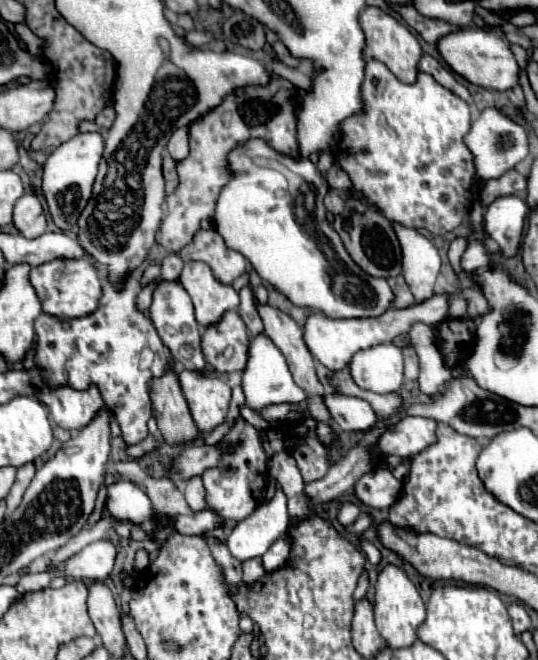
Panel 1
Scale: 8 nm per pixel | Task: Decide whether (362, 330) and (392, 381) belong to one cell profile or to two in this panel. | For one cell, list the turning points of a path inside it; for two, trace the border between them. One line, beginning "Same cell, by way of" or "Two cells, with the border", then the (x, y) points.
Two cells, with the border (349, 368), (350, 361), (354, 358), (354, 355), (358, 353), (358, 351), (369, 349), (370, 347), (375, 347), (376, 345), (392, 342)

